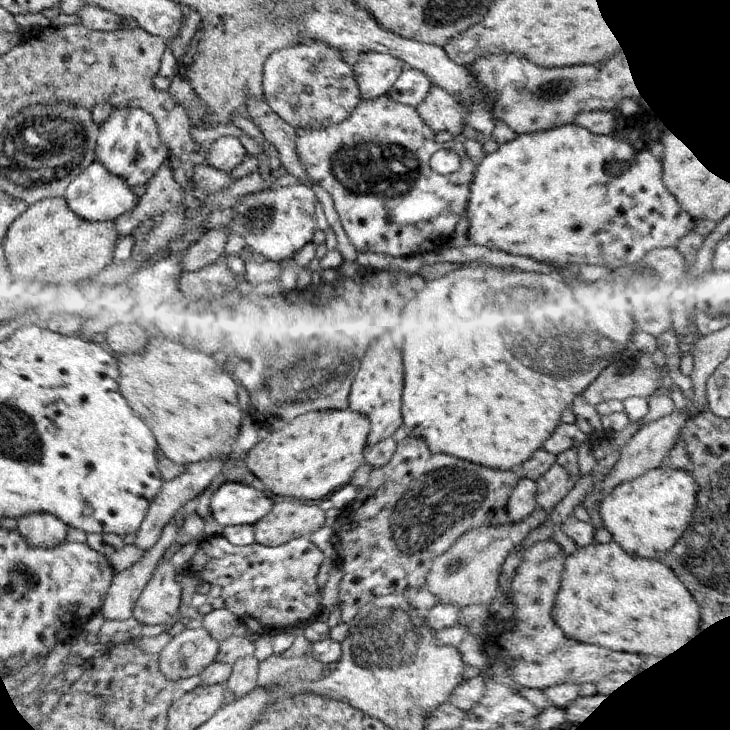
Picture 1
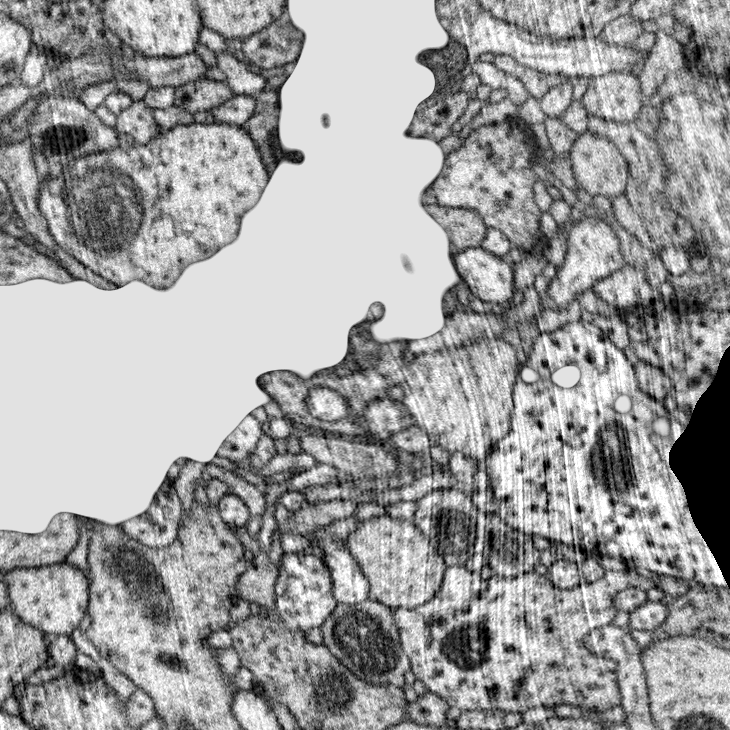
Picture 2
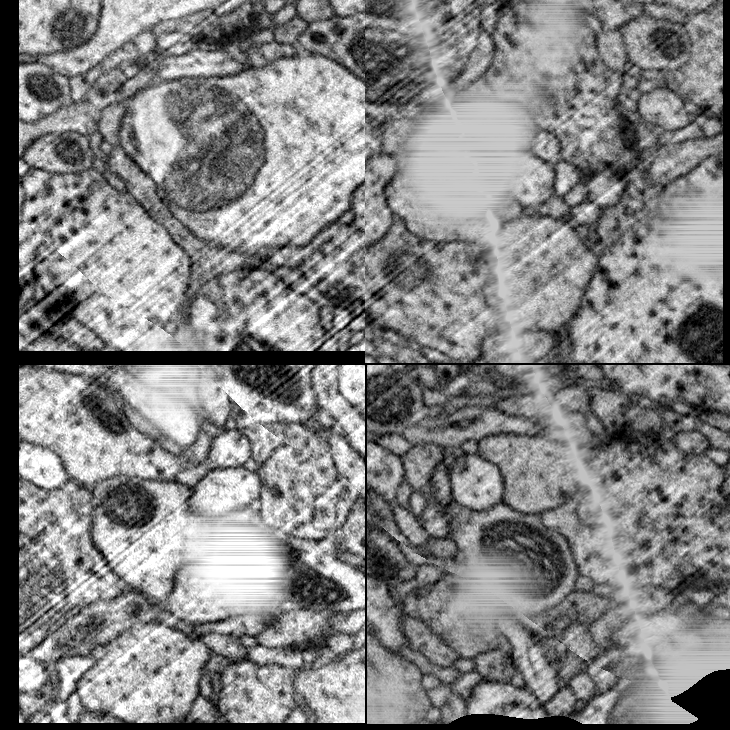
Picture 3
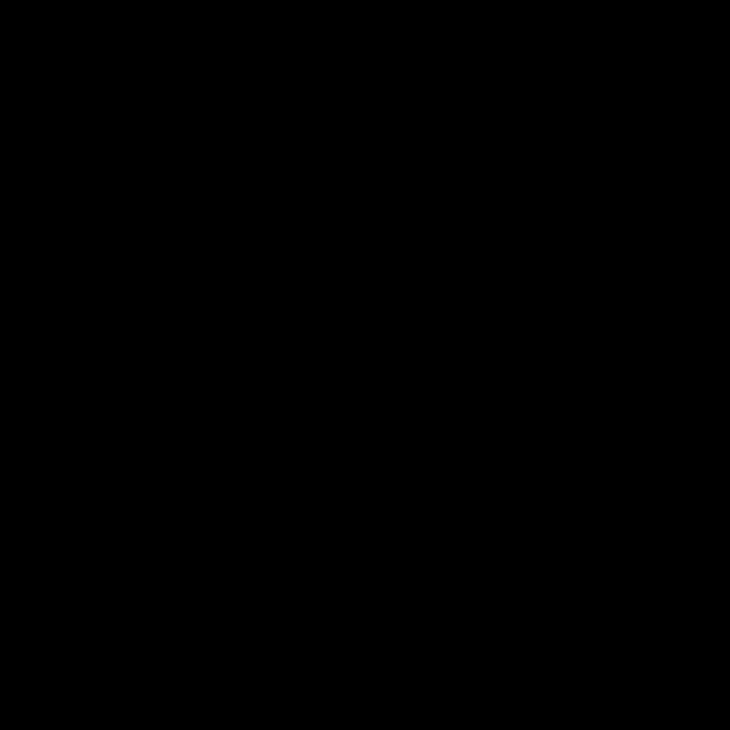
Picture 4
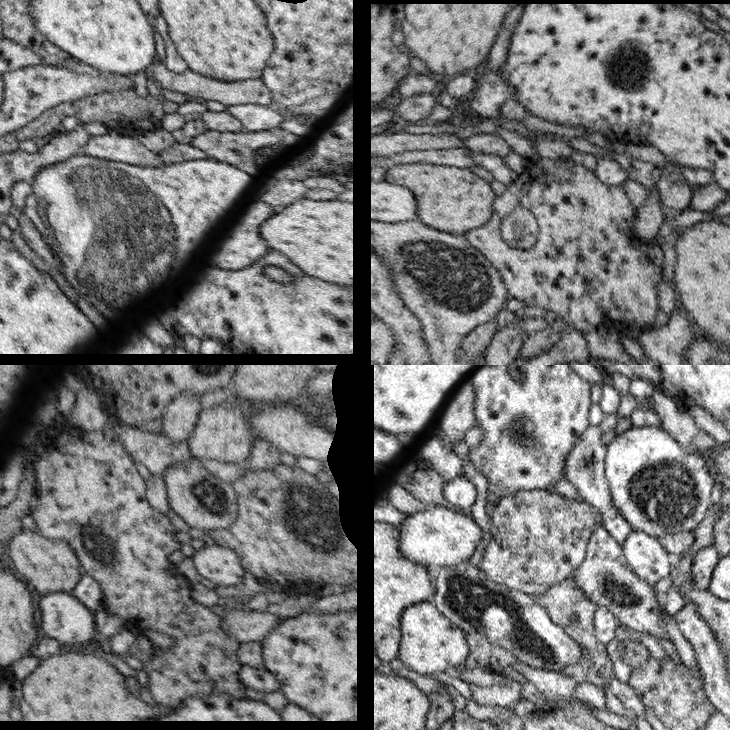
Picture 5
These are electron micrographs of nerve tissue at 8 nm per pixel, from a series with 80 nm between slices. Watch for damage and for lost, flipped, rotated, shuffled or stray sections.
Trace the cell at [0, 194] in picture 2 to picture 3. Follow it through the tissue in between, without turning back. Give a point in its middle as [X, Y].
[61, 153]

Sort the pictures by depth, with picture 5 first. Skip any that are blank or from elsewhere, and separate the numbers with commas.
5, 3, 1, 2

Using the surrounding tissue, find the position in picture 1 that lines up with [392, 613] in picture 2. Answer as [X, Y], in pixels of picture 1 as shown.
[27, 201]

